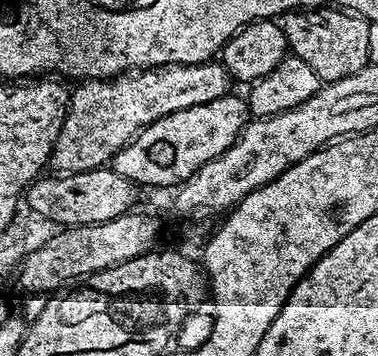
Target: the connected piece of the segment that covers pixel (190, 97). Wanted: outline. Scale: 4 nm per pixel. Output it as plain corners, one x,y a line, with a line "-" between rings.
215,60
200,65
165,65
158,69
129,71
99,81
81,80
77,84
80,86
71,90
70,108
54,143
51,168
61,174
105,168
144,126
166,115
174,115
174,111
229,96
228,84
227,69

